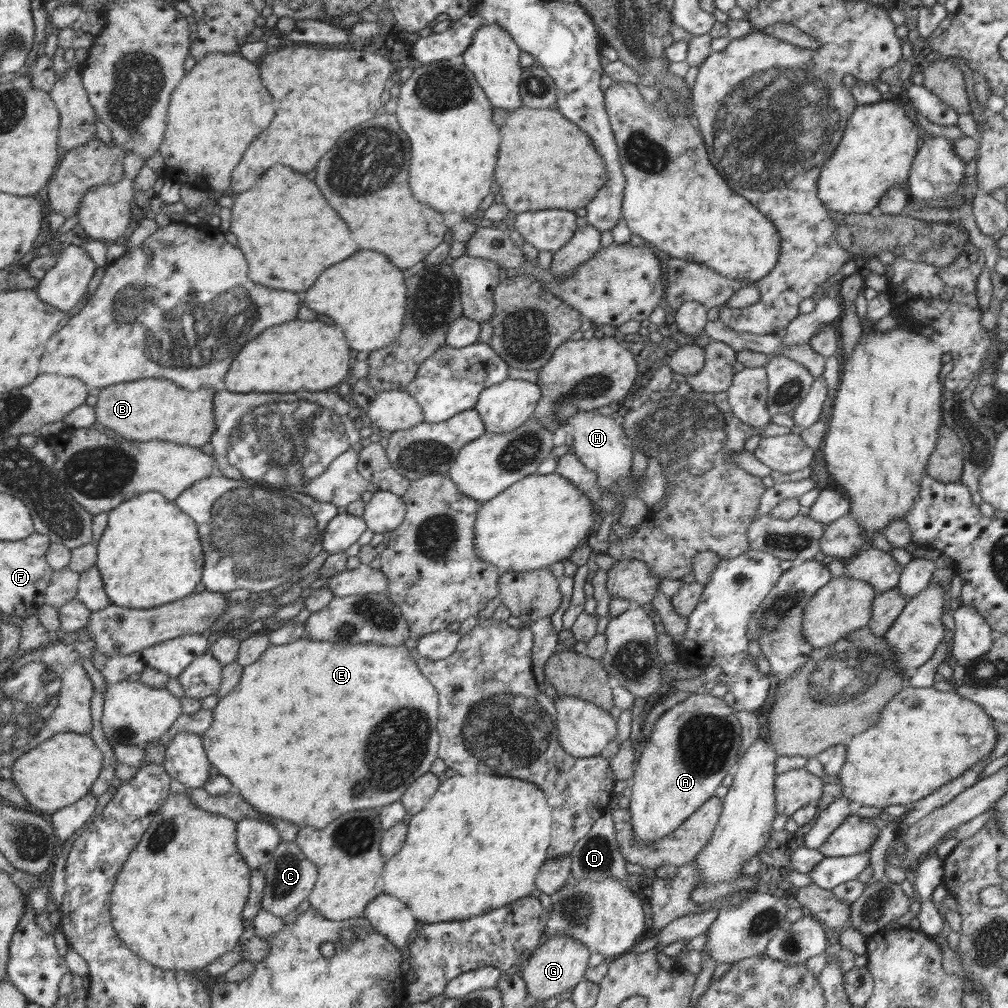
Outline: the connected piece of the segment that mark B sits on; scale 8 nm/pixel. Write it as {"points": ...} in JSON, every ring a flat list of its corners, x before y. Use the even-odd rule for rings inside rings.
{"points":[[162,378,133,380,100,390,95,406,96,421,106,429,114,430,122,438,135,441,162,439,192,447,210,442,214,422,214,387,194,391]]}

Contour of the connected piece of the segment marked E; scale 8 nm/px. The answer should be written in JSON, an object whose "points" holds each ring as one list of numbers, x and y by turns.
{"points":[[303,638,299,640,294,640,289,644,274,644,270,645,269,648,260,656,260,659,250,666,243,667,242,679,239,684,226,696,219,698,217,705,212,710,212,724,206,732,201,734,203,748,205,749,208,760,210,760,211,766,216,766,218,772,230,779,232,781,232,786,236,792,240,793,240,796,246,799,246,802,250,803,253,807,260,810,261,813,266,812,266,815,272,817,282,817,282,819,290,821,300,827,310,825,316,829,321,829,330,824,332,820,336,820,338,816,342,816,344,812,350,811,361,811,364,809,379,809,387,804,392,804,392,802,400,801,402,794,405,790,416,780,420,778,422,774,430,772,432,763,438,759,437,751,439,750,440,737,437,731,438,716,439,716,439,702,436,688,428,681,428,678,420,672,418,665,416,664,416,659,410,656,410,650,405,645,401,646,384,646,374,643,359,643,359,644,338,644,332,642,322,642,320,640,310,640,308,638]]}

